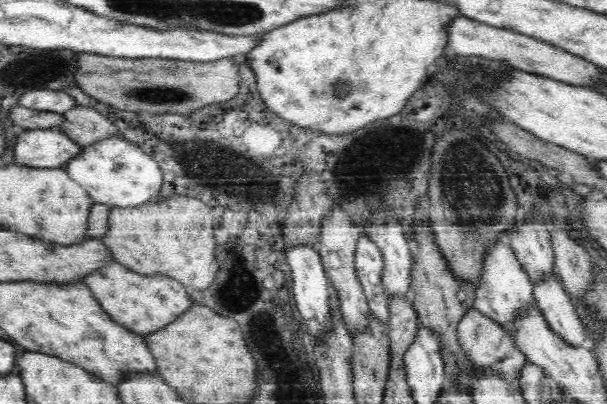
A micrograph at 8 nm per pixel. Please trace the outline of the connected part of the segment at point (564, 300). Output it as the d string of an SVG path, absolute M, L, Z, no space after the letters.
M551 268L549 272L543 272L543 274L539 276L539 279L539 281L533 281L531 278L532 298L538 302L539 308L543 311L550 327L571 344L575 346L586 345L583 320L581 320L578 309L570 297L571 295L569 295L569 292L565 289L563 279L556 273L554 268Z

